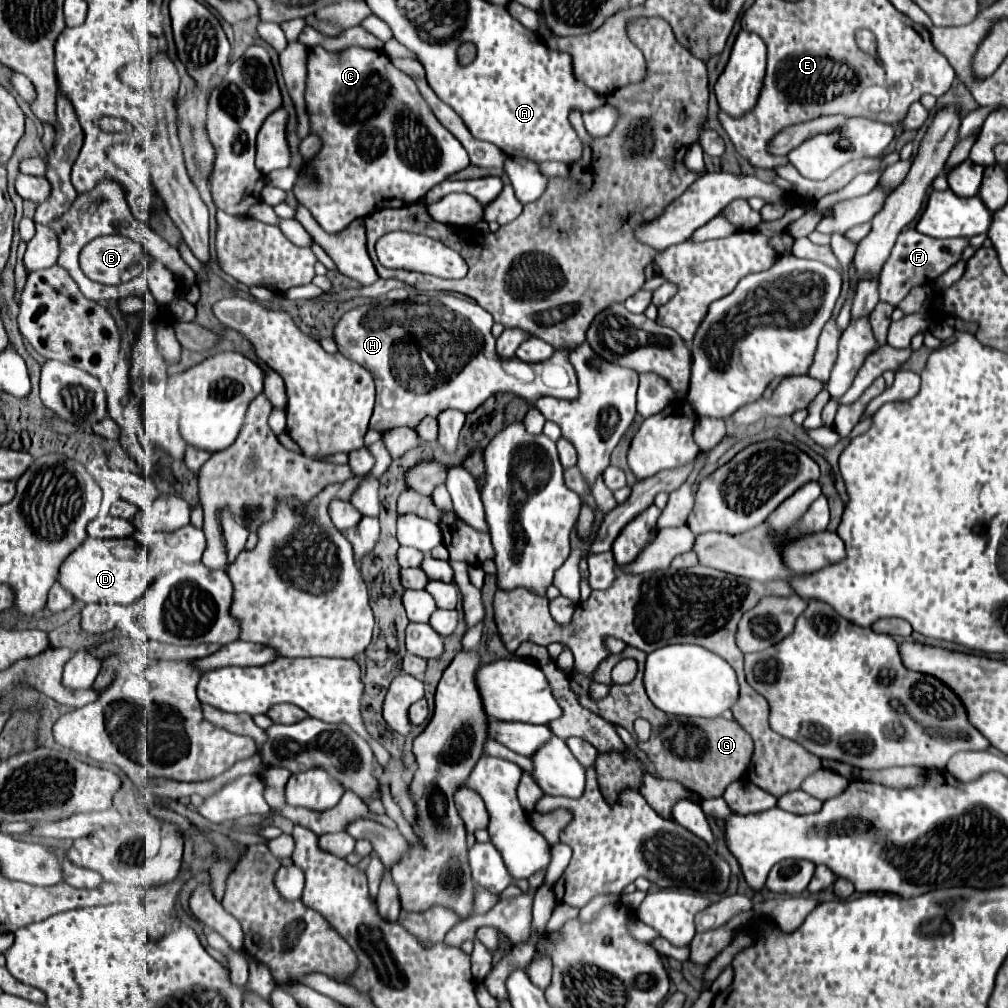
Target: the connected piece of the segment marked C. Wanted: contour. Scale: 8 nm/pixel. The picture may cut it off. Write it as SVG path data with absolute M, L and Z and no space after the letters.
M313 46L307 56L305 106L311 122L311 134L321 138L321 150L299 174L293 194L299 204L311 210L313 218L327 232L341 232L355 218L377 210L401 208L419 202L431 186L469 166L469 156L461 142L443 128L415 88L415 82L405 72L397 70L383 50L351 48L343 54L329 54L323 46Z

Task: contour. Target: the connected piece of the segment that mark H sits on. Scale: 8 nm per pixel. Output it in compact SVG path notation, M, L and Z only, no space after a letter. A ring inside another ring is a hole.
M421 292L417 296L409 296L407 302L389 302L377 300L363 306L355 306L347 310L341 320L335 324L335 342L339 352L361 364L363 368L371 370L377 386L377 402L371 416L371 428L373 430L389 430L397 426L409 426L415 428L421 418L433 416L437 418L439 412L447 408L457 408L461 412L473 412L477 406L481 406L487 398L509 392L519 398L525 398L527 402L535 402L541 396L555 396L565 400L575 400L579 394L577 388L577 374L575 368L569 362L569 354L565 350L555 350L553 358L545 362L525 364L519 358L499 358L495 350L495 336L491 334L493 318L487 310L483 310L473 300L463 300L453 294L439 294L439 292ZM399 322L415 324L415 330L411 326L411 332L401 326ZM425 326L435 326L435 332L425 330ZM455 364L465 364L455 374Z

